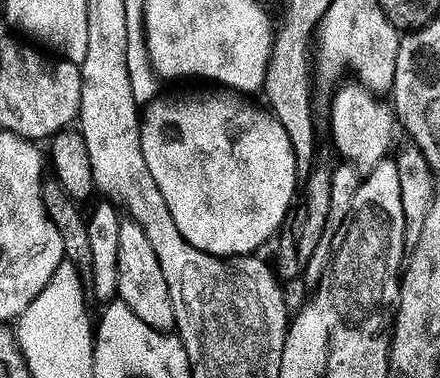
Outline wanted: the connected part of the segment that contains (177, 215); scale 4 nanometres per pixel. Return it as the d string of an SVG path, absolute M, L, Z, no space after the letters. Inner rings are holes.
M208 88L205 94L180 94L177 98L156 98L148 107L143 107L142 117L140 120L140 143L142 144L142 156L146 156L146 168L150 168L150 176L154 176L154 184L158 184L158 192L162 192L162 200L166 200L166 208L170 212L170 216L174 220L174 224L178 228L178 232L182 232L182 236L190 244L194 244L194 248L198 248L207 254L216 254L219 258L234 258L237 256L248 256L256 250L268 237L271 239L273 235L279 231L280 227L284 225L289 209L294 201L294 195L298 190L298 183L296 181L296 165L294 164L294 152L290 148L290 136L286 136L286 128L282 128L282 124L270 113L267 109L259 110L252 102L247 102L247 97L241 96L236 92L229 92L224 88Z

